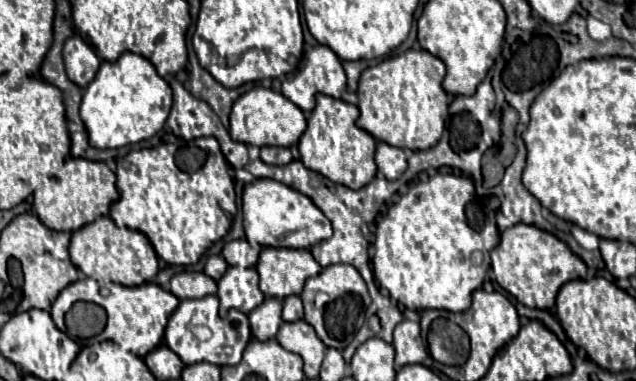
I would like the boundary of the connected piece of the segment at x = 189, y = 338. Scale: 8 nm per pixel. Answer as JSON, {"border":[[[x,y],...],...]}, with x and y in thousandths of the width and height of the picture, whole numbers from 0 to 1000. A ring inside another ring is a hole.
{"border":[[[338,774],[319,780],[319,785],[291,785],[281,795],[278,816],[269,827],[263,864],[259,864],[259,900],[288,942],[291,958],[303,953],[335,953],[335,958],[373,958],[382,937],[382,921],[395,890],[392,874],[392,843],[388,827],[379,816],[360,816],[357,832],[344,827],[344,785]],[[310,858],[325,858],[332,869],[332,885],[325,895],[313,895],[307,879]]]}

